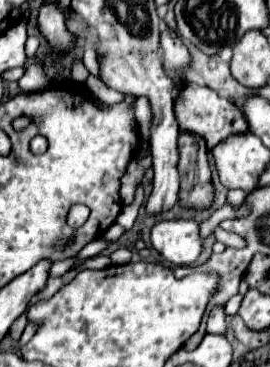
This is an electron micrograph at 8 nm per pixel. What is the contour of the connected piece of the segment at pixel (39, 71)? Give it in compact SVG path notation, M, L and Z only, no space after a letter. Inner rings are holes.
M27 65L25 67L25 75L19 79L19 87L23 91L33 91L33 89L43 87L47 83L49 83L49 79L45 77L43 65Z

